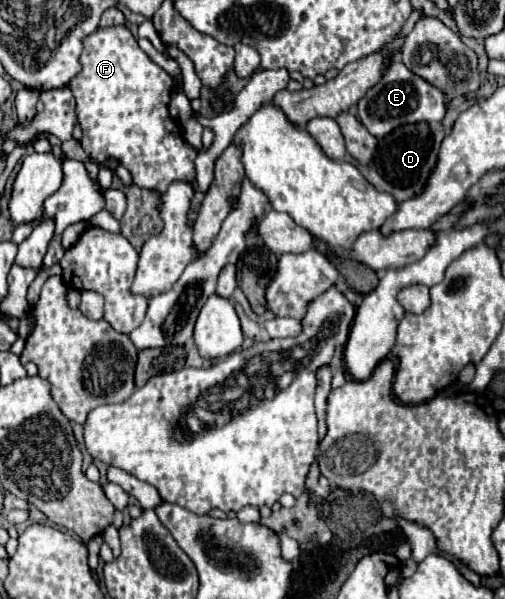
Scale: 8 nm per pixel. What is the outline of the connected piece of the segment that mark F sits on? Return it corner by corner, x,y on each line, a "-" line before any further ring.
111,26
99,28
95,34
83,40
81,54
83,70
69,82
69,88
77,102
77,118
83,130
81,148
95,160
105,162
115,158
123,164
131,176
133,184
139,188
155,190
157,194
165,194
171,182
195,182
195,158
197,150
187,144
181,136
181,124
171,118
169,102
171,102
171,76
157,66
139,46
127,26

